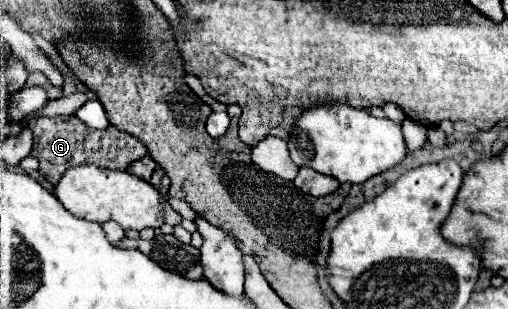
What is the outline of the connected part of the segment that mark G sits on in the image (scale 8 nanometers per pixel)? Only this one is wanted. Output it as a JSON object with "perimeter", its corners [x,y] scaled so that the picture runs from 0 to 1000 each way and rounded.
{"perimeter":[[[67,375],[67,382],[55,382],[51,414],[59,414],[67,434],[63,505],[75,511],[79,563],[98,595],[110,595],[122,576],[122,563],[150,531],[189,524],[193,537],[205,537],[205,544],[248,550],[248,537],[256,537],[256,524],[283,511],[291,498],[287,472],[276,453],[268,453],[264,440],[232,427],[224,408],[217,408],[213,421],[181,421],[150,375],[106,375],[106,382]]]}

